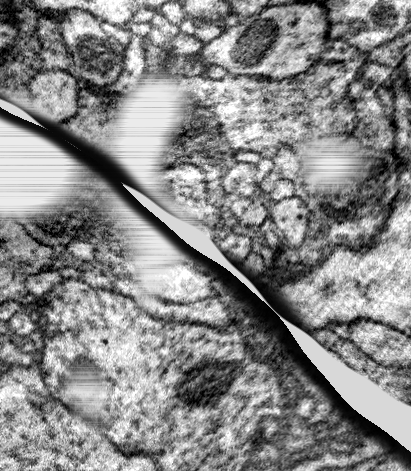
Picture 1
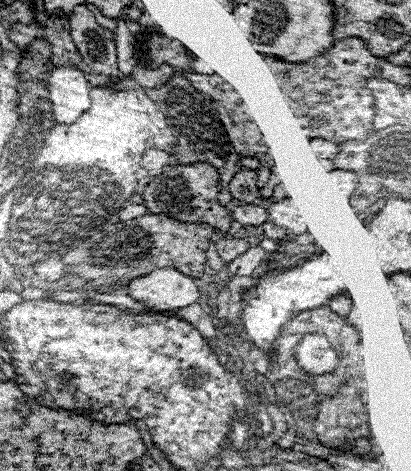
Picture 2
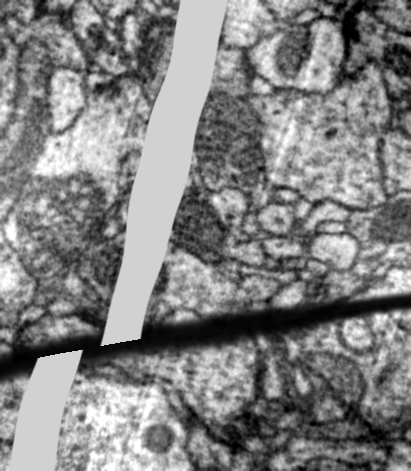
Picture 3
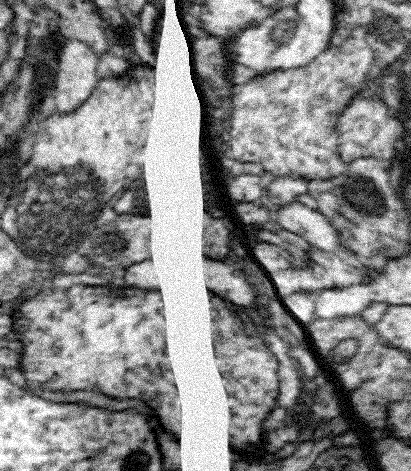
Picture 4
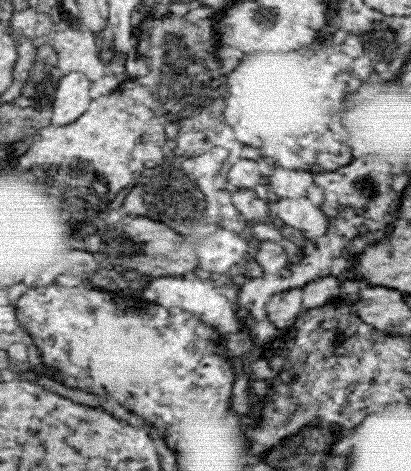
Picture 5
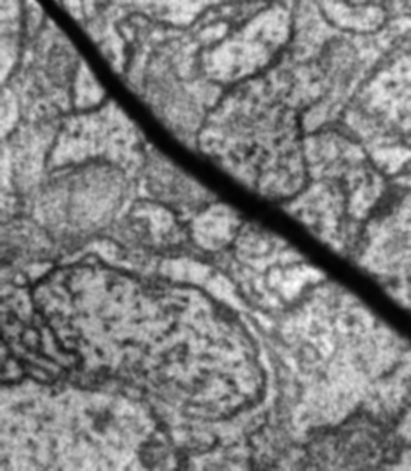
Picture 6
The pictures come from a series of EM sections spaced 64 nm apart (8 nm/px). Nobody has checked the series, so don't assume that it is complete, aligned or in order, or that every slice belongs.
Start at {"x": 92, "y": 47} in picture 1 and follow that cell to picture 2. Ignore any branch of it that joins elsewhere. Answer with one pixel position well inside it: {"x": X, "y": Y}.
{"x": 98, "y": 47}

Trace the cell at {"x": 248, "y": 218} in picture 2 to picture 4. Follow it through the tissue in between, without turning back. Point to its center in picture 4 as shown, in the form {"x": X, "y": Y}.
{"x": 249, "y": 214}

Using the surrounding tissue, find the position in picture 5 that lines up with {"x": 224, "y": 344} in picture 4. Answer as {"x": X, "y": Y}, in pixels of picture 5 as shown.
{"x": 190, "y": 366}

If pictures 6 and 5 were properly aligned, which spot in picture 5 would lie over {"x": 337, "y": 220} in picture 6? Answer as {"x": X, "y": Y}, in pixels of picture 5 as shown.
{"x": 377, "y": 197}

